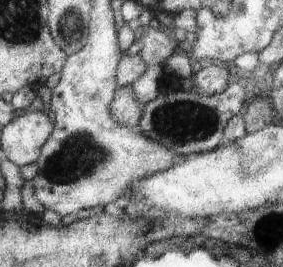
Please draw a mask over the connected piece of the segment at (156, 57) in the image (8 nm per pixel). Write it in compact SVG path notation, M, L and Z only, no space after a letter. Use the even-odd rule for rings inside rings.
M153 27L139 30L137 40L142 44L137 56L147 65L159 63L164 66L165 61L176 52L177 41L172 35Z

